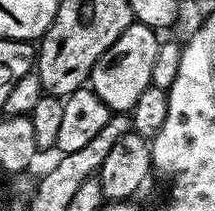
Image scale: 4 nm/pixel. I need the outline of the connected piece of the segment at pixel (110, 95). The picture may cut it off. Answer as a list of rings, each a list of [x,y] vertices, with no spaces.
[[[133,22],[102,56],[96,61],[88,80],[90,90],[108,105],[112,113],[128,113],[136,105],[140,93],[148,89],[152,81],[152,65],[156,62],[156,53],[160,42],[159,32],[155,28],[140,22]]]

